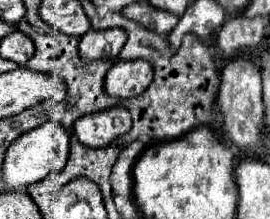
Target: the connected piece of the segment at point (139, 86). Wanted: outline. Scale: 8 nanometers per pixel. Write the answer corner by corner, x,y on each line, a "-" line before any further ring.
117,61
105,75
105,93
117,99
141,95
153,81
153,69
145,61

